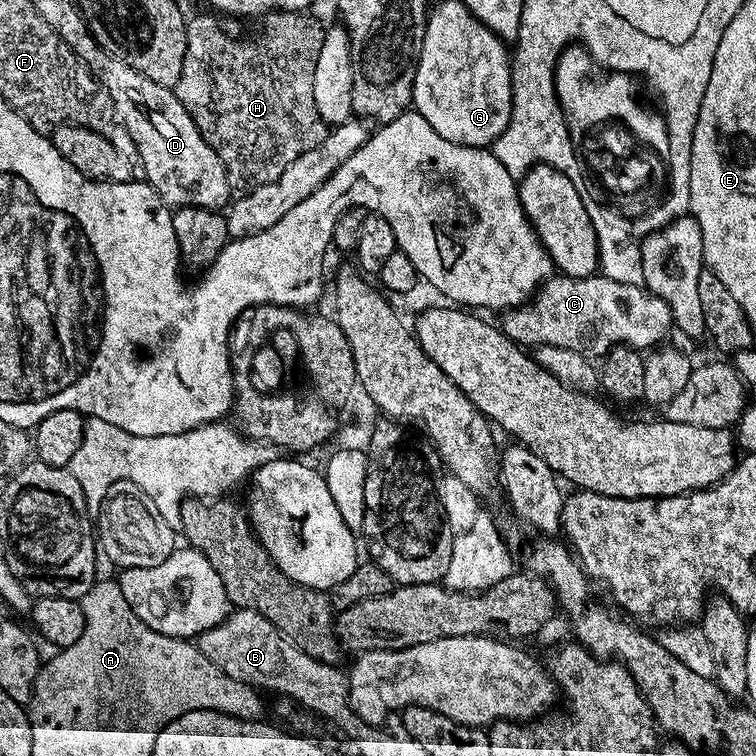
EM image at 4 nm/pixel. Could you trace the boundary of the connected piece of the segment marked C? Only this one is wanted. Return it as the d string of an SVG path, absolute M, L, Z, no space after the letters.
M559 274L553 275L540 285L532 299L519 308L509 308L503 313L504 335L521 346L541 346L561 348L577 352L589 358L607 357L608 353L623 346L628 350L652 350L661 343L660 339L673 327L672 315L662 302L662 298L652 295L639 285L626 285L611 281L607 276L595 275L586 278L570 278Z

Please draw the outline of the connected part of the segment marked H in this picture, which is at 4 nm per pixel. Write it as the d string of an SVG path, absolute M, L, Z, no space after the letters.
M280 10L263 13L264 29L253 44L239 44L231 40L208 20L187 25L188 45L182 62L182 74L174 91L204 141L222 162L233 199L258 190L258 186L266 186L266 182L274 182L282 170L294 162L294 158L302 158L306 150L314 150L314 146L328 137L329 125L324 123L314 106L314 66L322 51L326 28L314 17L304 15L308 14L293 12L289 18Z

